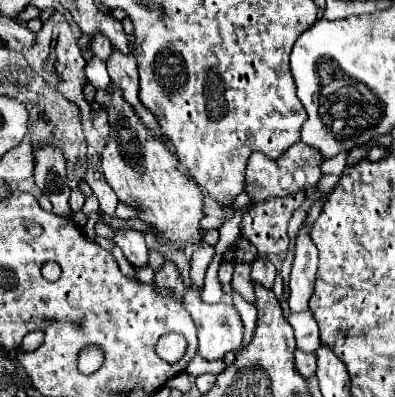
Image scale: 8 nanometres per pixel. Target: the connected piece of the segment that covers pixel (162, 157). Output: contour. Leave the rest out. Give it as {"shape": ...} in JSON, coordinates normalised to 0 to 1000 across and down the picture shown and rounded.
{"shape":[[[281,207],[271,222],[251,222],[241,237],[241,257],[271,282],[276,292],[276,317],[286,327],[286,338],[276,343],[276,358],[266,363],[266,378],[256,388],[261,398],[261,438],[271,448],[271,458],[281,463],[281,474],[291,479],[291,489],[301,494],[306,509],[332,514],[342,524],[352,524],[352,549],[367,559],[392,564],[397,579],[397,599],[418,615],[448,615],[458,625],[468,620],[504,620],[504,554],[514,549],[514,484],[509,474],[453,428],[453,403],[448,393],[423,378],[423,368],[392,348],[377,322],[352,302],[347,282],[311,252],[311,227]]]}

